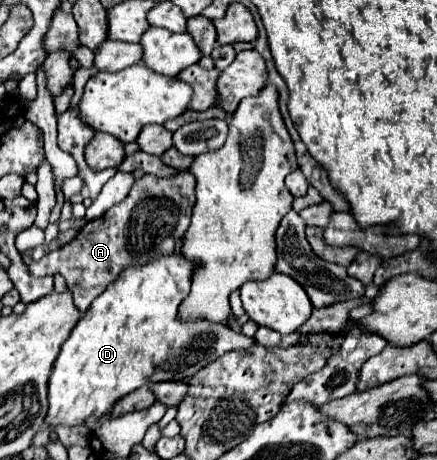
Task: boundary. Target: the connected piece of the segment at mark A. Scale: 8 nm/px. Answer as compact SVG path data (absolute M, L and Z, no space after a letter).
M189 171L171 179L143 175L137 179L125 201L113 205L99 219L87 221L77 237L57 251L51 251L39 261L29 265L35 277L61 273L73 293L73 301L81 315L89 309L95 297L111 285L127 267L143 267L157 257L167 257L175 251L177 239L189 227L189 217L195 201L195 177Z

